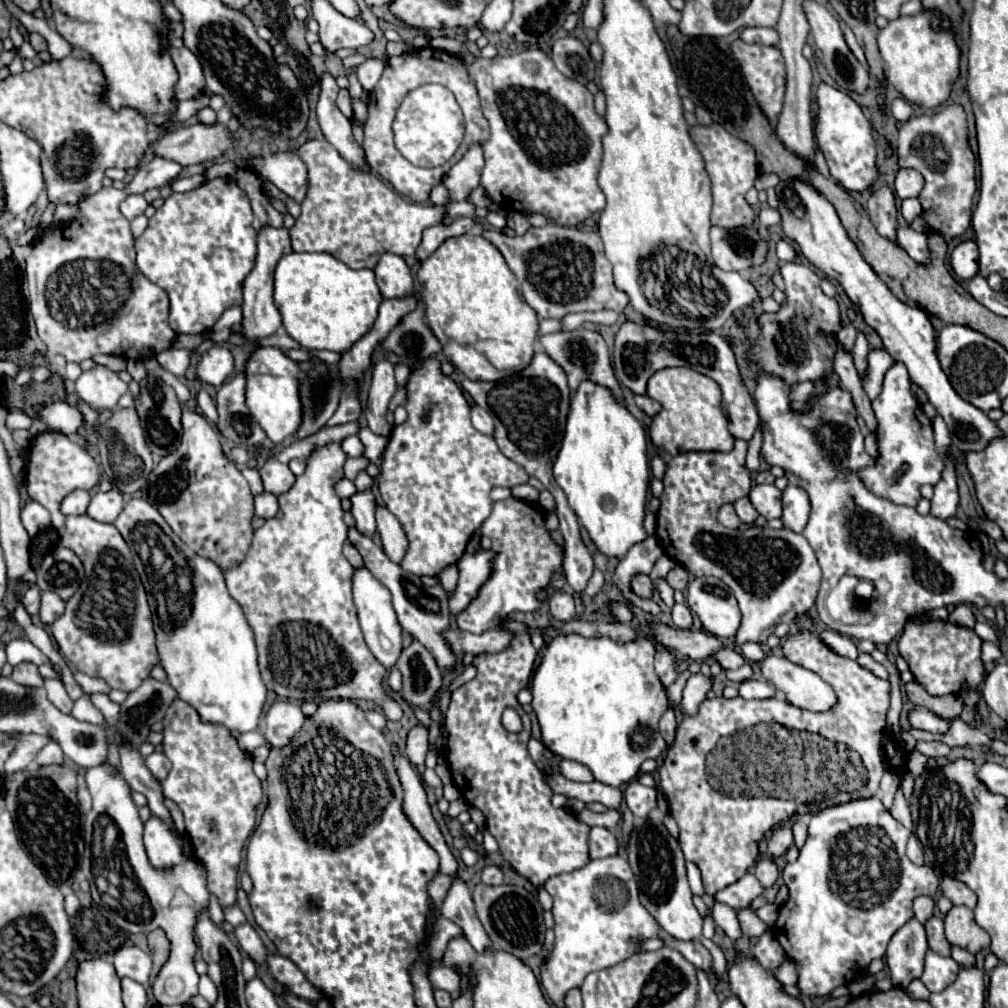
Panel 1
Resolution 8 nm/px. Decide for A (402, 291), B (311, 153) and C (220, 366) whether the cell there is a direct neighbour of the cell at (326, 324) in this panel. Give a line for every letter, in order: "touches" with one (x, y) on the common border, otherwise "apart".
A: touches (377, 284)
B: touches (335, 258)
C: apart

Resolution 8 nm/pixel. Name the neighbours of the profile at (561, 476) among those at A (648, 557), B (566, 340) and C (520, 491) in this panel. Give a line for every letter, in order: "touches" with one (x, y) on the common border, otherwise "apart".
A: touches (632, 546)
B: touches (601, 385)
C: apart

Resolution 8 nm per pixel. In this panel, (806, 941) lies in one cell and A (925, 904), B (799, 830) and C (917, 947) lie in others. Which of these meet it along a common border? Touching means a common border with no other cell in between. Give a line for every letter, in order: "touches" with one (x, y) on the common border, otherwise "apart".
A: touches (916, 897)
B: touches (807, 832)
C: touches (894, 933)

